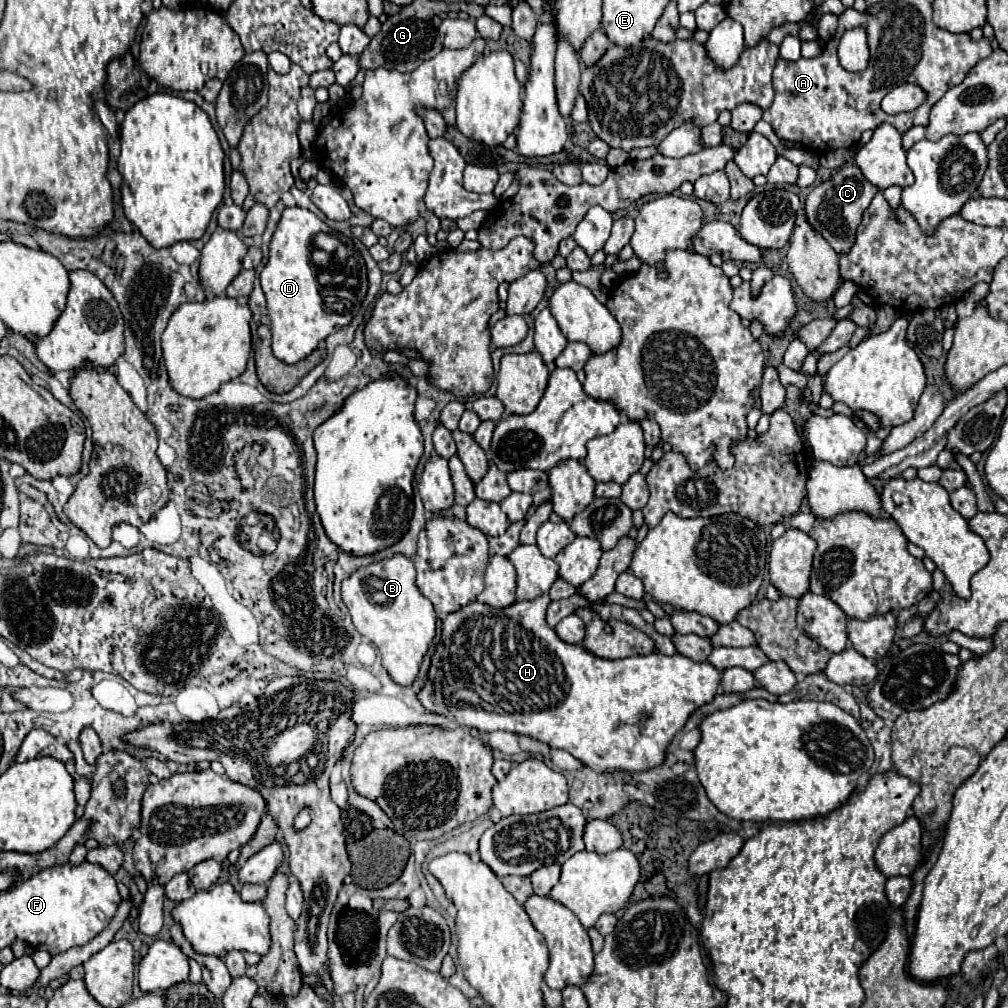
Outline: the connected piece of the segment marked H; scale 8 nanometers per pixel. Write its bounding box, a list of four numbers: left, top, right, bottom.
[420,595,720,773]

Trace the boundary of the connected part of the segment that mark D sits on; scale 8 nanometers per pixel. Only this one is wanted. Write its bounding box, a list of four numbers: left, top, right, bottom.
[260,207,368,363]

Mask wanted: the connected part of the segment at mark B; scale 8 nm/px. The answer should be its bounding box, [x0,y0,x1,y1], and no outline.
[342,555,438,687]

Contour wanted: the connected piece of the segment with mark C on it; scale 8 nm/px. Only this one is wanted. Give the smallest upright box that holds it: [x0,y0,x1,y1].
[806,165,878,253]

